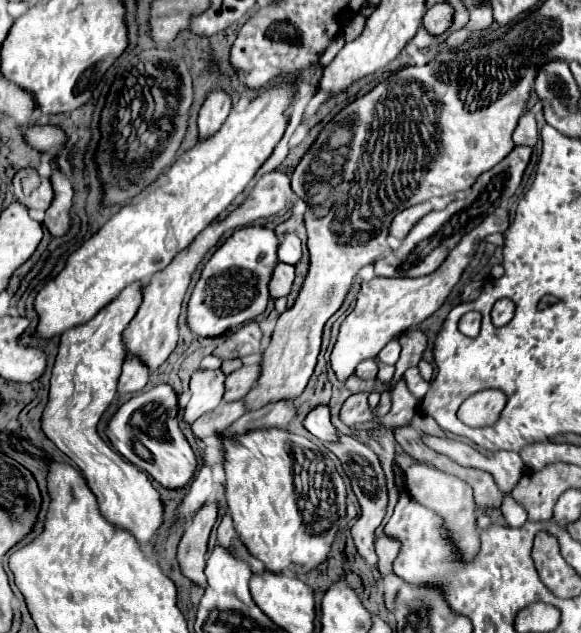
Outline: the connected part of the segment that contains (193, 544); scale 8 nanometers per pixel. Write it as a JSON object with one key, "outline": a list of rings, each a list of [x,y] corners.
{"outline":[[[205,502],[205,506],[199,508],[199,512],[191,518],[191,524],[187,526],[185,534],[181,536],[177,560],[181,564],[181,572],[205,586],[205,554],[207,554],[207,540],[209,532],[217,520],[217,502]]]}

